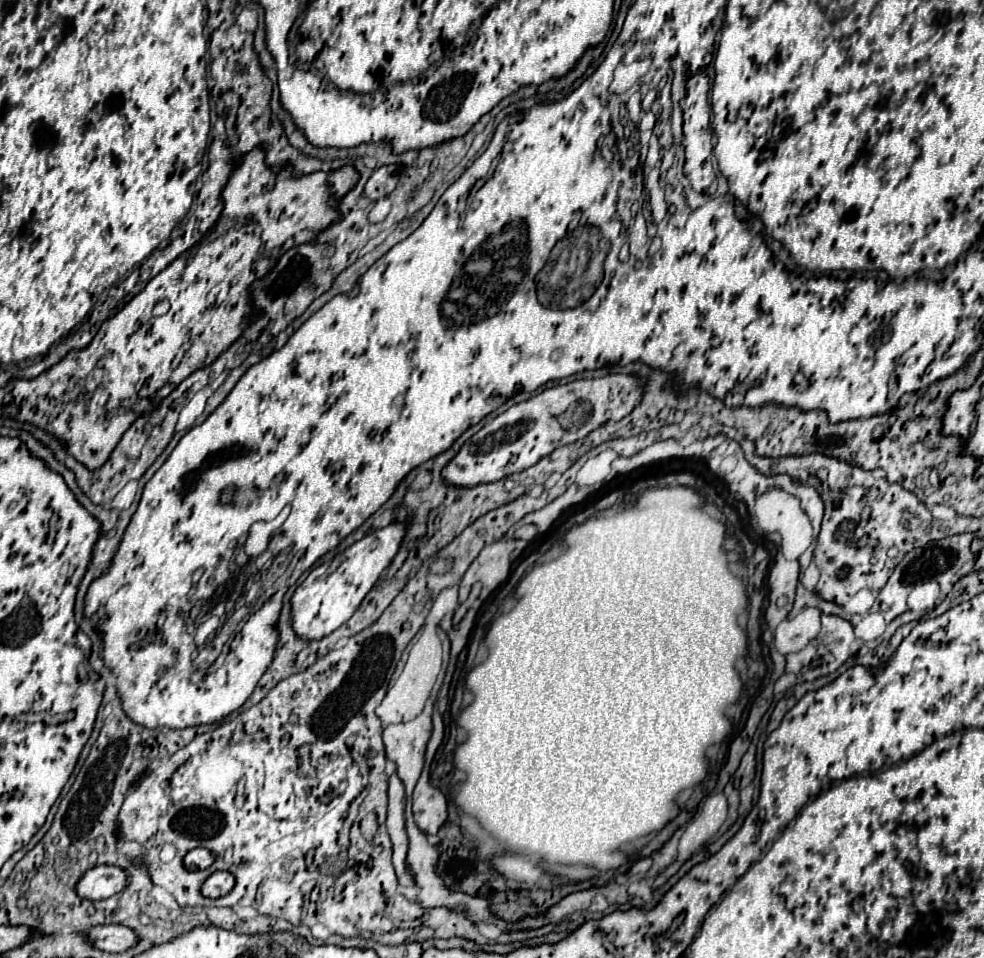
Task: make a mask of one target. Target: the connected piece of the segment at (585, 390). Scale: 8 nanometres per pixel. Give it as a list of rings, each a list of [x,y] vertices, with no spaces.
[[[607,375],[601,379],[577,379],[567,385],[545,389],[509,407],[467,439],[457,455],[443,467],[441,477],[449,487],[475,487],[529,469],[557,447],[575,443],[603,423],[619,421],[629,415],[641,401],[641,389],[635,383],[637,379],[633,375]]]

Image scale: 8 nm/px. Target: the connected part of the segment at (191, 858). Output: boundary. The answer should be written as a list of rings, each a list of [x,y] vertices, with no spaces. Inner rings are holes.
[[[197,847],[197,849],[187,851],[187,855],[183,857],[183,865],[185,865],[189,871],[207,869],[211,863],[213,863],[213,855],[211,855],[207,849],[203,849],[203,847]]]

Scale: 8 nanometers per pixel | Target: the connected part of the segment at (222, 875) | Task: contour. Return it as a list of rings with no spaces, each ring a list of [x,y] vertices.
[[[215,871],[203,881],[201,895],[211,897],[211,899],[223,897],[233,889],[233,885],[235,885],[235,877],[229,871]]]

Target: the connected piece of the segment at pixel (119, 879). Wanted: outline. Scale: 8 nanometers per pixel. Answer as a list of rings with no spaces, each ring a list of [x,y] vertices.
[[[97,865],[81,875],[81,879],[75,885],[75,891],[81,899],[97,901],[119,893],[125,885],[127,885],[127,875],[123,869],[111,865]]]

